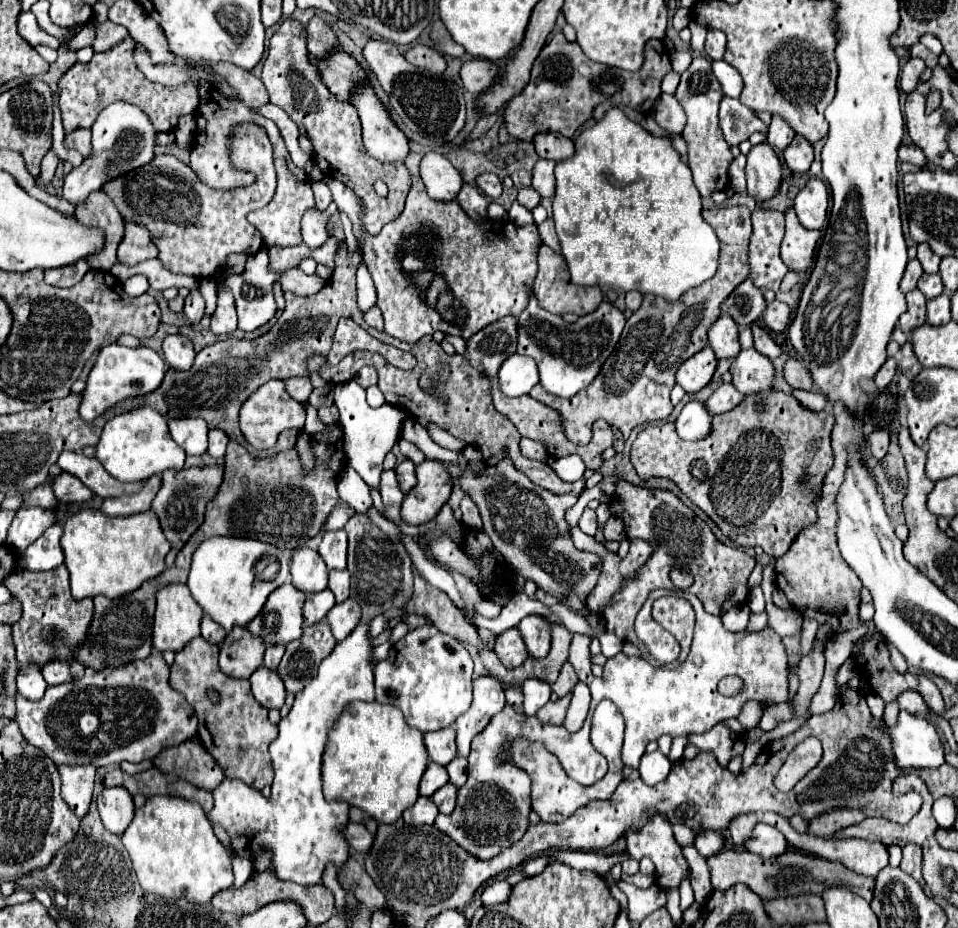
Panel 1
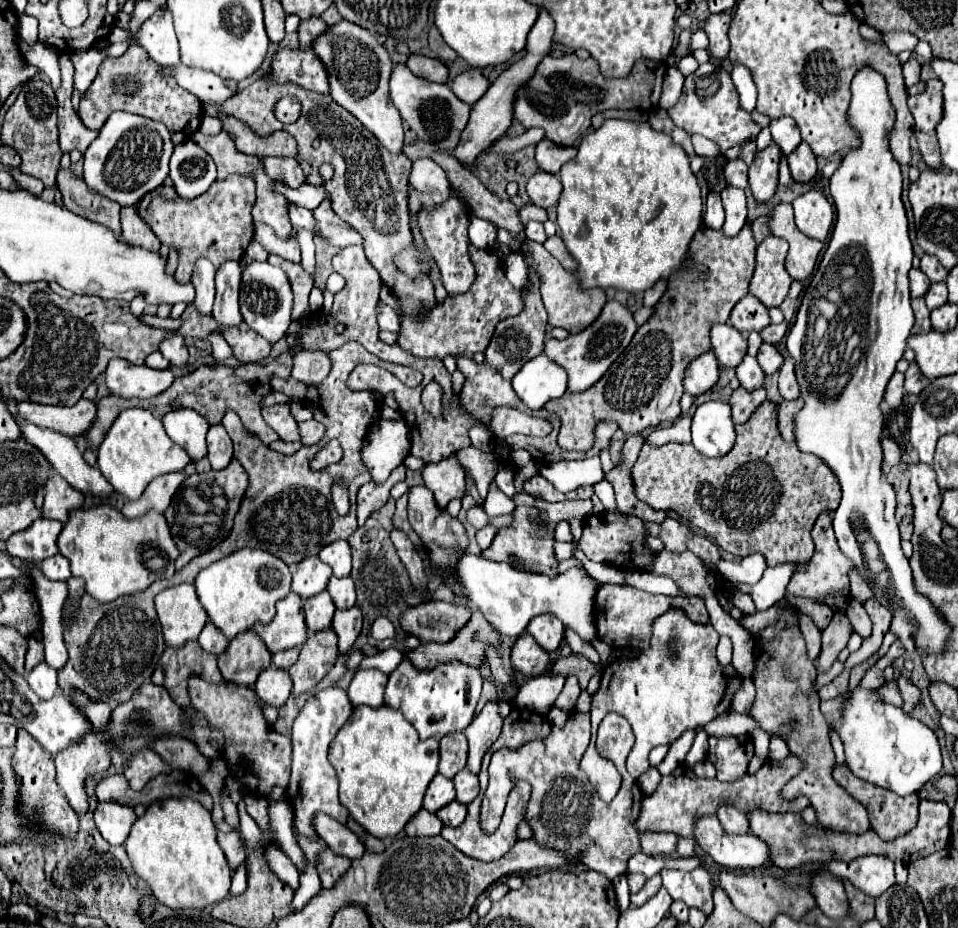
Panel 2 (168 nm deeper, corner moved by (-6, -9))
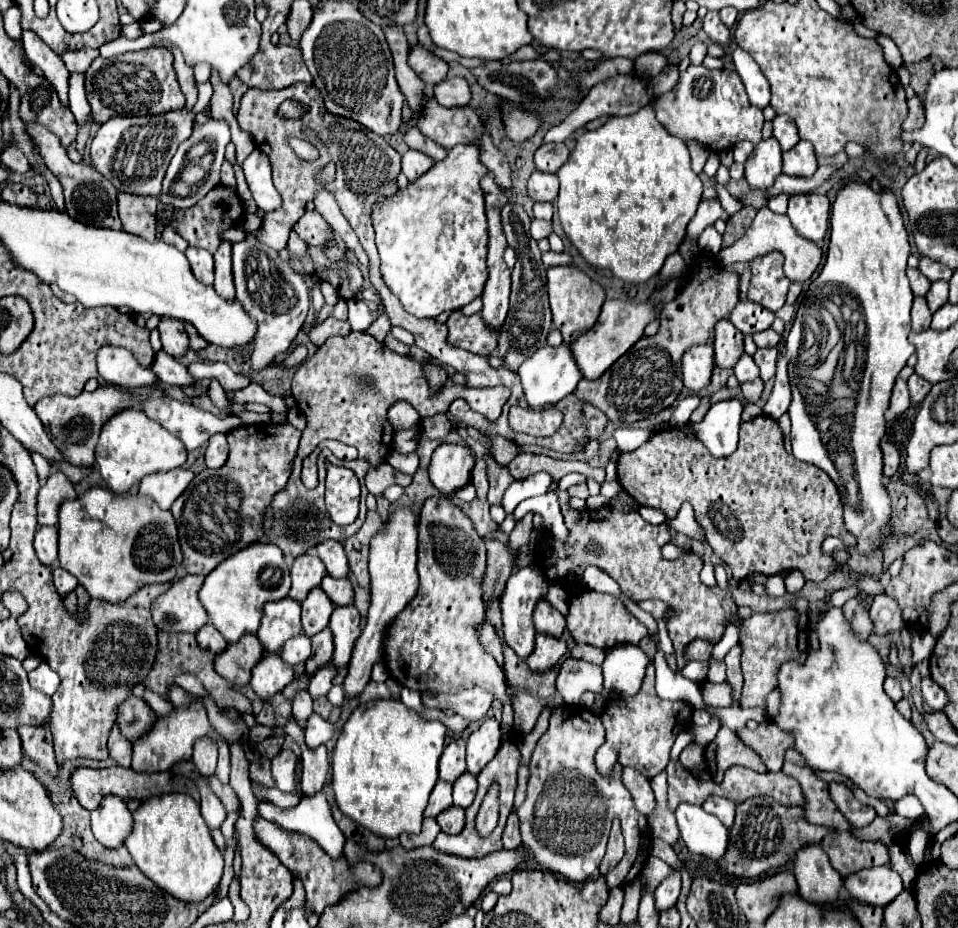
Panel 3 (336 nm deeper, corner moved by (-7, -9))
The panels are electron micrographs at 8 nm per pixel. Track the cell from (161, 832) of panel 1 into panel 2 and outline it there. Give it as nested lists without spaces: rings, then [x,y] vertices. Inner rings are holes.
[[[161,800],[137,818],[125,840],[135,874],[169,908],[207,908],[231,894],[231,868],[217,844],[211,812],[195,800]]]

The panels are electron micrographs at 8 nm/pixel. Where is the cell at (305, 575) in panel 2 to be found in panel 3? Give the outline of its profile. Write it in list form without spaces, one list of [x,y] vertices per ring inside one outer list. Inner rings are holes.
[[[306,552],[298,556],[292,566],[290,598],[302,602],[312,588],[320,586],[322,576],[326,576],[326,568],[322,568],[322,560],[318,560],[316,552]]]

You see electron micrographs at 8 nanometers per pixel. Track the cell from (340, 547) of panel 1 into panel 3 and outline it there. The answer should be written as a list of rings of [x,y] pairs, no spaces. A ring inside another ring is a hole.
[[[326,540],[316,546],[318,556],[322,558],[326,572],[334,578],[346,578],[348,576],[348,564],[346,564],[346,552],[342,548],[342,542],[338,540]]]

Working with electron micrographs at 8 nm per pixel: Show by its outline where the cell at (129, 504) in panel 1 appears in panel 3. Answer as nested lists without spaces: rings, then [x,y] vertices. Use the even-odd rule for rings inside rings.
[[[176,468],[174,472],[160,472],[154,476],[146,476],[138,492],[156,500],[156,504],[162,510],[170,510],[174,500],[188,488],[192,478],[194,478],[192,470],[186,470],[186,468]]]

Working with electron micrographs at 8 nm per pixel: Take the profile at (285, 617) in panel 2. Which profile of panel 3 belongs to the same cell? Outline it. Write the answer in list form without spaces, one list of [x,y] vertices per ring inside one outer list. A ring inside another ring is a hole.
[[[282,598],[278,602],[264,604],[262,624],[256,632],[266,652],[280,652],[284,642],[302,632],[300,624],[300,604],[292,598]]]

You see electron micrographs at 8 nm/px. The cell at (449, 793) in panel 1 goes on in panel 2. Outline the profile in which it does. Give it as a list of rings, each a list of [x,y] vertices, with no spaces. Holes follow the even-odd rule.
[[[457,800],[449,802],[445,808],[441,808],[437,812],[437,816],[441,818],[441,822],[445,826],[459,826],[465,820],[465,814],[467,814],[467,806],[461,804],[461,802],[457,802]]]

